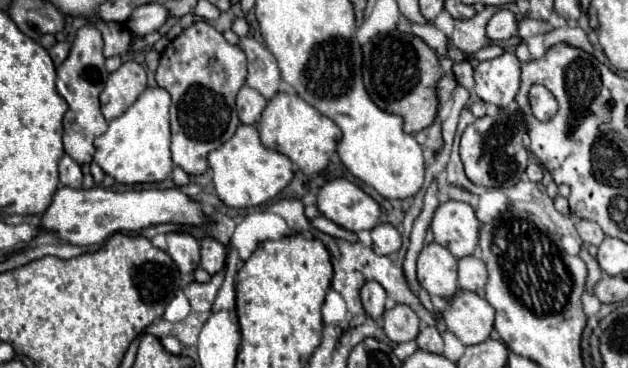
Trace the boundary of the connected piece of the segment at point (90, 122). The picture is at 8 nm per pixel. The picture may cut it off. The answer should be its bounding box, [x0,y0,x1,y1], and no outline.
[56,24,108,164]

